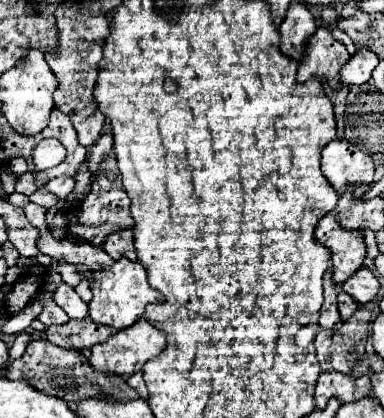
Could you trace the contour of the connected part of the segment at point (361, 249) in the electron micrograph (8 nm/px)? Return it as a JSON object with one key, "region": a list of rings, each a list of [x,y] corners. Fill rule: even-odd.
{"region":[[[328,213],[316,225],[316,237],[332,251],[332,277],[336,285],[342,285],[354,275],[366,257],[366,245],[362,231],[344,229],[334,213]]]}

